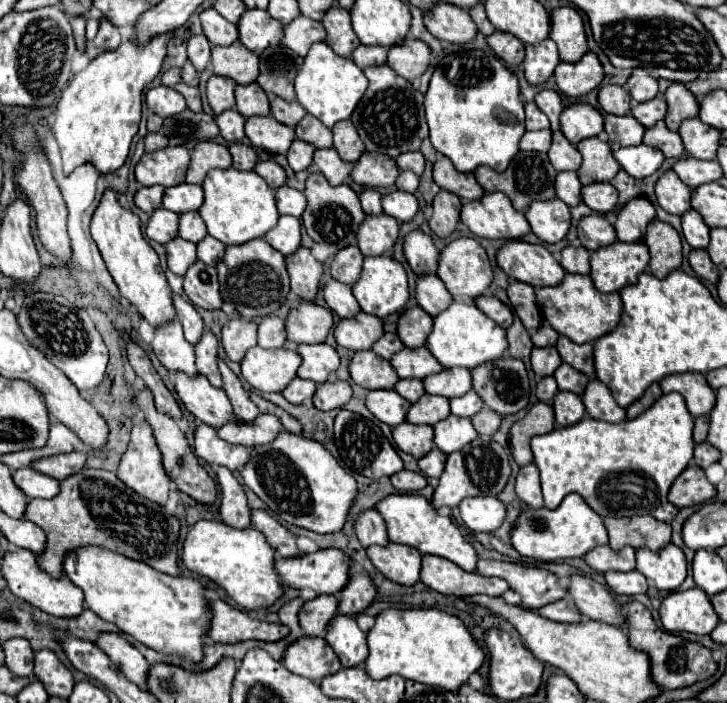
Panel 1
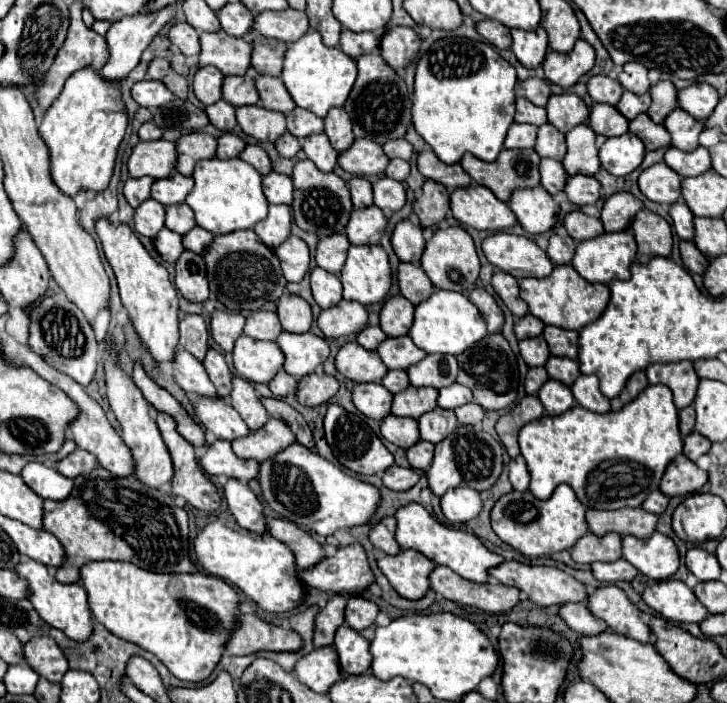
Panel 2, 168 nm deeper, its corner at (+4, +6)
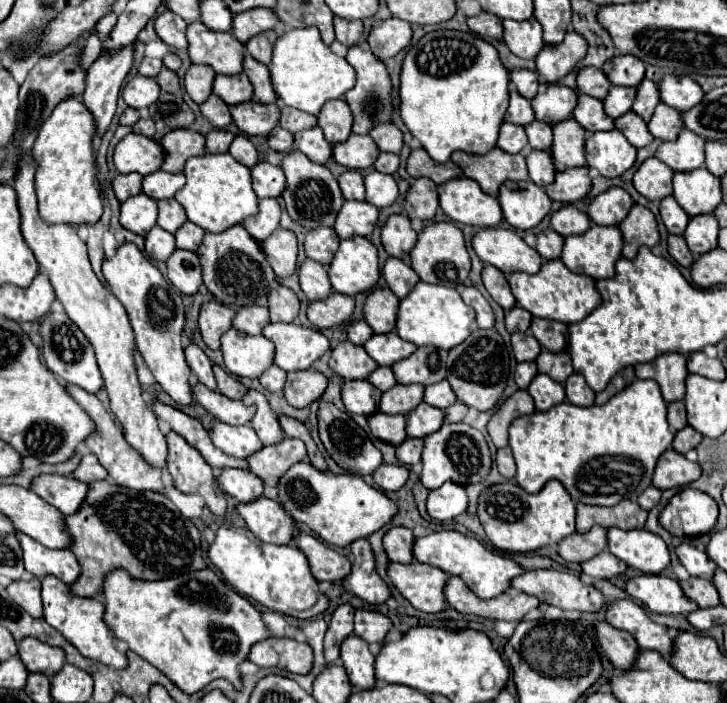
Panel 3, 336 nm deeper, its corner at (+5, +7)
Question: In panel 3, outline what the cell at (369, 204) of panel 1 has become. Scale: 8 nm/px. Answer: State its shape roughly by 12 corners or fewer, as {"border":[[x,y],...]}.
{"border":[[358,171],[338,177],[344,199],[364,201],[364,179]]}

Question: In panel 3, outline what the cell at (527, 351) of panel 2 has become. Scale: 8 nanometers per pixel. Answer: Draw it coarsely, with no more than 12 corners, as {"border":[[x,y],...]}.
{"border":[[532,333],[512,335],[514,357],[534,361],[542,347]]}

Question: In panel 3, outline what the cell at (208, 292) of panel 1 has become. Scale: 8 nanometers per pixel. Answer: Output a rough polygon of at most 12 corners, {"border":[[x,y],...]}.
{"border":[[176,249],[168,261],[170,283],[194,295],[202,285],[194,251]]}

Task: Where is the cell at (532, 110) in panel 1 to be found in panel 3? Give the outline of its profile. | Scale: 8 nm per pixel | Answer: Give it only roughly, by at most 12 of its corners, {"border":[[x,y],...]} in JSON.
{"border":[[510,87],[504,121],[528,125],[534,121],[530,101]]}

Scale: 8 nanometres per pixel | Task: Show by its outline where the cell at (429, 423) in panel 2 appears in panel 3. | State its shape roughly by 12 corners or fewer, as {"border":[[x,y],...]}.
{"border":[[420,403],[406,415],[406,435],[426,437],[440,429],[444,413]]}

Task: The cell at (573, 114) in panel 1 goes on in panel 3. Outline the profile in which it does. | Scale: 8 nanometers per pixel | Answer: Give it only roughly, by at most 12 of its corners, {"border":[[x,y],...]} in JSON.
{"border":[[550,85],[530,101],[538,121],[556,125],[576,107],[576,93]]}

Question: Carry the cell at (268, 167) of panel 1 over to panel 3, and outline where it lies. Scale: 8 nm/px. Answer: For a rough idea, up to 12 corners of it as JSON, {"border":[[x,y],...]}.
{"border":[[236,135],[228,153],[238,163],[254,167],[256,147],[248,137]]}

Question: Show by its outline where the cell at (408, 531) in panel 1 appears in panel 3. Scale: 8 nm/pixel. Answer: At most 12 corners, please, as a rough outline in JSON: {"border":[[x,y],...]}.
{"border":[[458,531],[418,537],[414,557],[460,577],[480,599],[524,573]]}

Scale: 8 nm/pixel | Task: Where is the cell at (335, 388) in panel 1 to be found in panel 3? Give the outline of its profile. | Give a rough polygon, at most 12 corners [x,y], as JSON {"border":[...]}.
{"border":[[314,369],[286,373],[284,397],[308,407],[328,379]]}

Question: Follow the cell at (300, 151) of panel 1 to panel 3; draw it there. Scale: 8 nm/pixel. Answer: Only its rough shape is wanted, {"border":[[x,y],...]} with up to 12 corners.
{"border":[[282,127],[268,135],[268,145],[288,153],[294,145],[294,135]]}

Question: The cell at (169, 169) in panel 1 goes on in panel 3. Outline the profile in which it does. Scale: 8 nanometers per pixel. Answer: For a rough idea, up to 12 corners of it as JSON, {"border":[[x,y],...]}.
{"border":[[126,135],[114,149],[118,173],[160,169],[158,141]]}

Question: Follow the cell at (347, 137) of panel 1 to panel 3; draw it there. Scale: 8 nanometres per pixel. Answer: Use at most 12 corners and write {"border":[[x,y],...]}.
{"border":[[342,99],[328,101],[318,127],[332,145],[346,141],[352,113]]}

